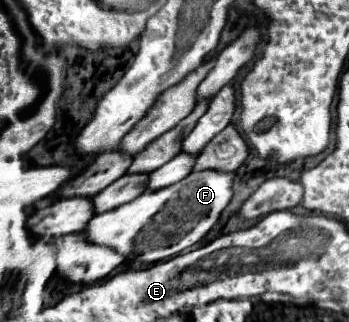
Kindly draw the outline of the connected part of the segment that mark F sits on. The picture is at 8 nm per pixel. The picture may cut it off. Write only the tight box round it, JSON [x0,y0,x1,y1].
[84,169,238,263]

